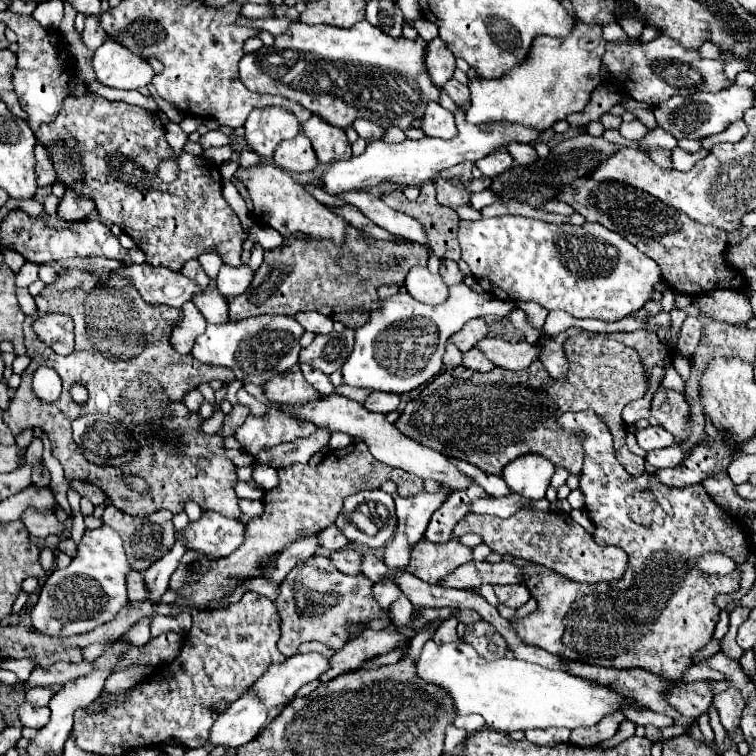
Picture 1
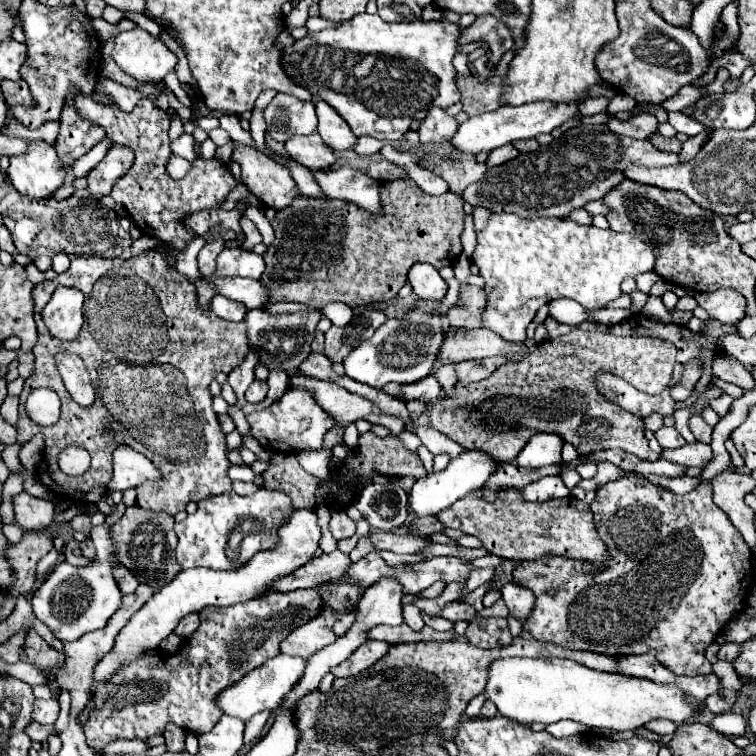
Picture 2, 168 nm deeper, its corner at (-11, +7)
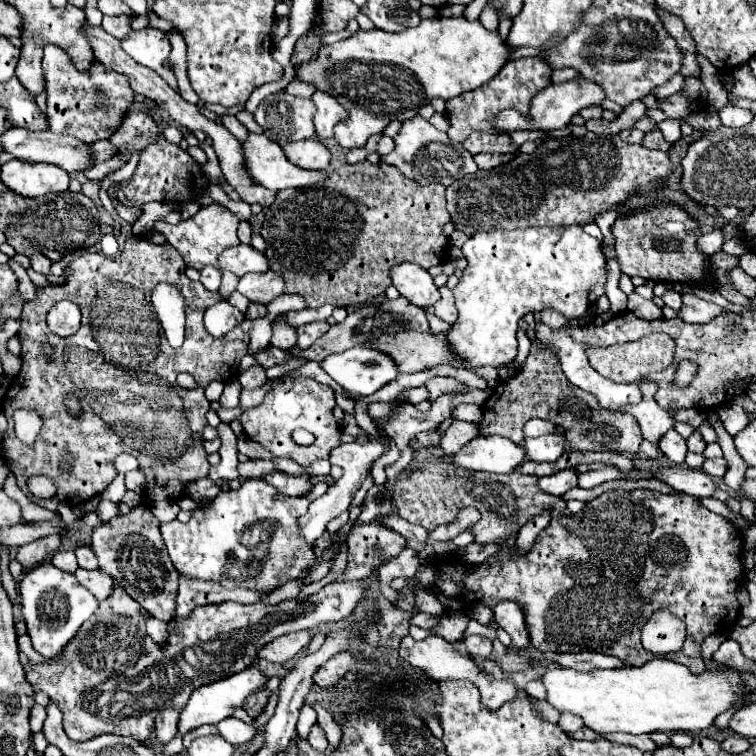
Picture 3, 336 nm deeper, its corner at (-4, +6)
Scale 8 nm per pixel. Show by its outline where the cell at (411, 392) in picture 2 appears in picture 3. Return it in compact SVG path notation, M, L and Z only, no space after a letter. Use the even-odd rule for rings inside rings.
M431 377L425 383L425 389L429 391L429 401L435 401L439 395L443 393L451 393L451 391L463 391L461 383L449 377Z

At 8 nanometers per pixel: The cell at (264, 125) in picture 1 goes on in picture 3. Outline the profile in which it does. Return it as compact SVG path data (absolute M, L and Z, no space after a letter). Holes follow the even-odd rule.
M279 91L261 101L261 107L257 107L257 111L255 111L255 121L263 127L263 133L269 139L273 139L279 145L285 145L289 141L303 141L303 139L315 137L315 129L313 129L313 121L311 121L313 113L315 113L315 107L313 107L311 99L293 97L293 95Z

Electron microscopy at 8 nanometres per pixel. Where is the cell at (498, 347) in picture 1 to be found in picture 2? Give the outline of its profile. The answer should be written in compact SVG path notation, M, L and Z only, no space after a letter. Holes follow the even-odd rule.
M444 326L444 342L440 344L440 350L436 354L436 366L442 364L458 364L464 360L480 360L486 356L518 356L520 360L530 354L528 344L512 344L504 342L498 334L492 334L492 330L476 328L476 330L458 330L452 326Z

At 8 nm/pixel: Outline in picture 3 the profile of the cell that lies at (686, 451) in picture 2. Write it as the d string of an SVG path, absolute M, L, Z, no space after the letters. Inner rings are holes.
M705 459L701 469L703 469L707 475L723 477L725 471L727 471L727 463L725 463L725 459Z

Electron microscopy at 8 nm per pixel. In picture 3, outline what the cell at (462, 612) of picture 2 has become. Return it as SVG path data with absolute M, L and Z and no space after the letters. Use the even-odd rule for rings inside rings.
M415 613L413 619L411 619L411 625L419 625L419 627L425 627L425 629L433 629L439 621L441 621L443 615L429 615L429 613Z

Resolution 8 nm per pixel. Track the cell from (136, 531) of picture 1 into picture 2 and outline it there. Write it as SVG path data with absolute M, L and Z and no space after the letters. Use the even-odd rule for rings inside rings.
M134 504L126 508L124 516L110 526L110 532L118 550L118 562L128 570L132 570L140 580L140 584L148 584L158 590L168 582L172 582L172 578L176 578L176 574L182 570L174 554L174 548L176 548L174 516L148 512L138 504Z

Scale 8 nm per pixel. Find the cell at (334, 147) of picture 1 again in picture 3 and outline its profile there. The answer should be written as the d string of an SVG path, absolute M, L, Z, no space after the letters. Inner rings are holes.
M323 91L313 93L313 103L317 107L317 111L313 115L315 133L317 133L319 139L331 139L333 137L333 127L341 119L347 119L347 111L337 103L337 99L333 99L331 95L327 95Z

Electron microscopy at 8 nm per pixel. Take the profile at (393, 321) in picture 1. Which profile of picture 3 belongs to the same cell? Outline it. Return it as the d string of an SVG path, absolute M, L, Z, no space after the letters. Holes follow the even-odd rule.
M357 345L343 353L329 355L325 361L321 361L321 367L351 395L371 395L383 385L387 385L389 381L397 379L399 375L399 369L393 363L393 359L373 345Z

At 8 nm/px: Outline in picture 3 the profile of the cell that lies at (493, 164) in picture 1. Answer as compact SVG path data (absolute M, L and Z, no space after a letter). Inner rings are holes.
M477 153L475 155L475 163L479 169L493 169L493 167L499 167L507 161L511 161L515 155L493 155L493 153Z

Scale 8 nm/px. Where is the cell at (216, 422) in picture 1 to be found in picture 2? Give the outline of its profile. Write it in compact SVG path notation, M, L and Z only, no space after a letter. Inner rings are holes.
M250 350L250 352L246 354L244 362L242 362L236 370L230 372L228 382L230 382L230 386L234 388L236 394L246 392L246 388L254 382L254 366L256 366L256 364L258 364L258 354L256 354L254 350Z

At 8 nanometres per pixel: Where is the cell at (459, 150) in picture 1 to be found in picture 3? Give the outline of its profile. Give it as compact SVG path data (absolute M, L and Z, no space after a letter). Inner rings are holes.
M577 77L573 81L567 81L567 83L559 83L559 85L549 85L545 87L543 91L539 91L533 99L531 99L531 105L529 105L529 113L527 117L521 115L519 111L501 111L501 115L495 115L493 117L493 129L497 133L513 133L513 131L519 131L519 129L527 129L527 131L553 131L553 129L563 129L569 125L571 117L575 113L579 113L583 107L589 107L589 105L599 105L601 101L605 99L605 93L603 89L589 81L589 79L583 79L583 77Z

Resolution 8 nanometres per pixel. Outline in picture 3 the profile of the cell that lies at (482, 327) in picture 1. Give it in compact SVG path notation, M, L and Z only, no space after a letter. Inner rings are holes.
M439 287L439 293L441 293L441 299L433 305L433 313L447 321L447 323L455 323L457 321L457 307L455 307L455 299L453 299L453 291L449 287Z

